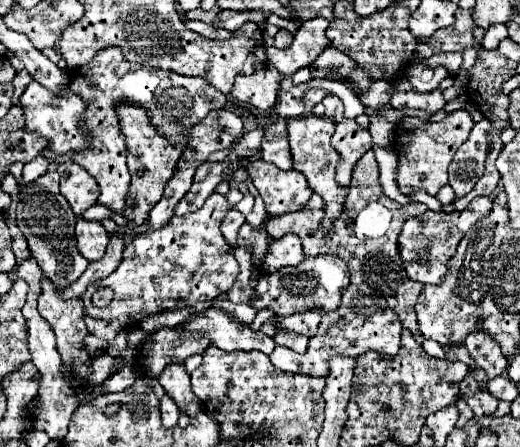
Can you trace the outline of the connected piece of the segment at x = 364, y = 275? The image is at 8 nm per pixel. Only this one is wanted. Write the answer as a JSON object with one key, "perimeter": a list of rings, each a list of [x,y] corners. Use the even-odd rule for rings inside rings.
{"perimeter":[[[367,151],[355,165],[353,169],[353,181],[349,187],[349,195],[345,199],[343,213],[333,221],[331,229],[325,231],[321,227],[321,209],[301,209],[297,213],[289,213],[285,217],[269,217],[263,227],[265,231],[279,239],[283,233],[295,233],[305,249],[305,255],[321,255],[329,253],[335,257],[341,257],[347,261],[349,271],[351,271],[351,283],[361,285],[367,283],[373,287],[377,293],[381,293],[387,301],[389,307],[399,315],[403,329],[409,329],[413,337],[423,343],[425,337],[421,335],[417,327],[417,317],[415,317],[415,303],[419,293],[423,291],[423,285],[417,281],[411,281],[403,269],[403,261],[399,257],[397,249],[397,237],[403,227],[403,223],[411,215],[421,215],[427,211],[427,205],[423,203],[413,203],[413,205],[399,205],[397,201],[391,201],[381,185],[379,185],[379,167],[375,161],[373,151]]]}

